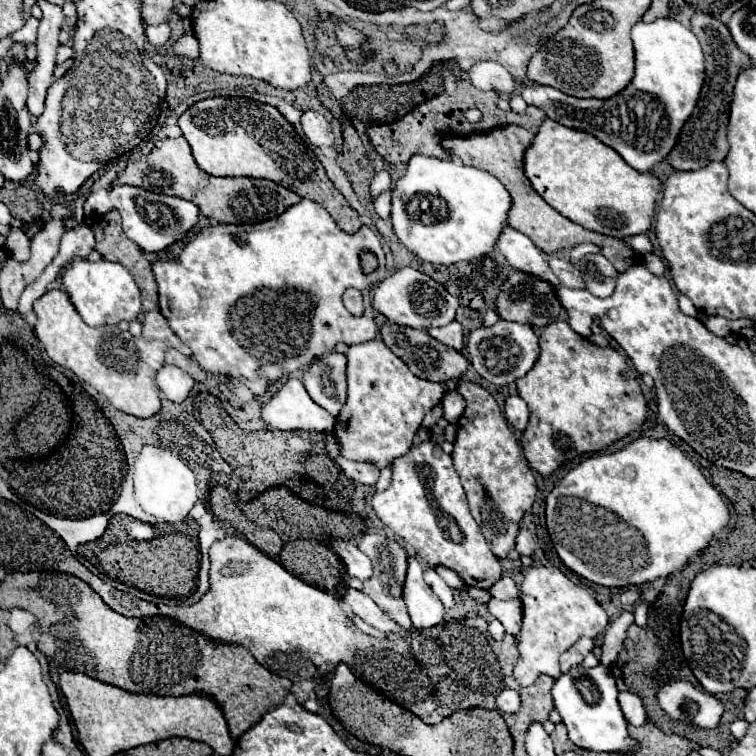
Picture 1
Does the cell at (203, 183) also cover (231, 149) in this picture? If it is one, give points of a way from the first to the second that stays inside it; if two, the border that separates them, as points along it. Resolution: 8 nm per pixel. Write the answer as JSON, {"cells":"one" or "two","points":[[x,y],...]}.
{"cells":"two","points":[[183,135],[192,147],[196,164],[206,174],[217,177],[263,178],[275,183]]}

